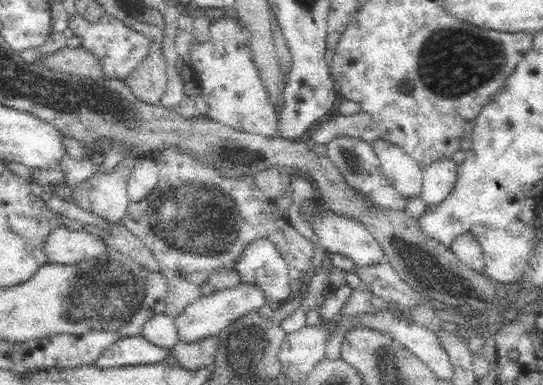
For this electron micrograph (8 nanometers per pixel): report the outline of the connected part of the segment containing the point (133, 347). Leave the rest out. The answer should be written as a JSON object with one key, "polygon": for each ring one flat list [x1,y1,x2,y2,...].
{"polygon":[[146,335,120,337,102,351,96,364,100,368,136,367,146,363,159,363,172,354,172,347,150,341]]}

